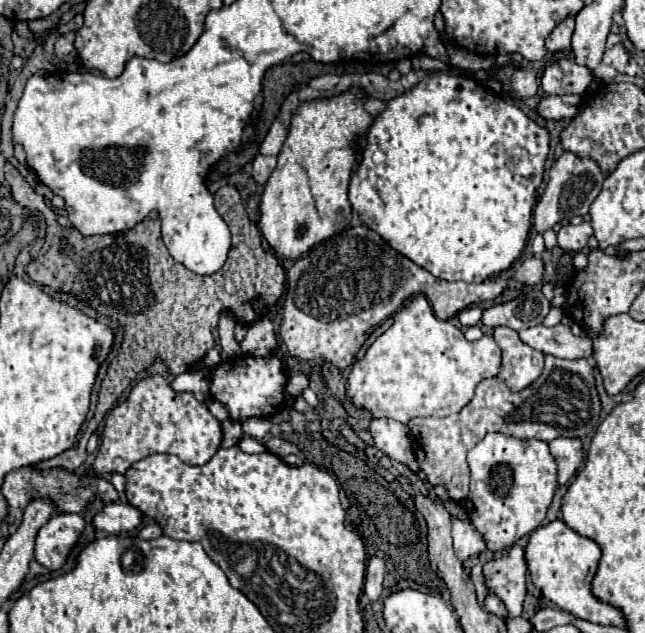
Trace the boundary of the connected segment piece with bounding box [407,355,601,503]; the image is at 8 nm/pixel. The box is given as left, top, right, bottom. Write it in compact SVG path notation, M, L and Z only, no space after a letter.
M545 355L545 369L537 381L533 381L521 393L511 393L499 377L483 379L477 385L473 399L457 413L445 419L427 417L409 421L413 435L413 449L431 485L445 487L447 495L455 503L463 503L469 491L469 467L467 453L487 435L505 433L517 439L541 439L549 443L555 437L583 437L597 423L601 413L601 401L595 387L593 367L587 359L567 361L553 355Z

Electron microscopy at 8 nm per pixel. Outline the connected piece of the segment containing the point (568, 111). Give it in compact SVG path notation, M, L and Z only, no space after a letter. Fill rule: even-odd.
M551 95L539 101L537 115L543 119L571 119L581 111L583 95Z

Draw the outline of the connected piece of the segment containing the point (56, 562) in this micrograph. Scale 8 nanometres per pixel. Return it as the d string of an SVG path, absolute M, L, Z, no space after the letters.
M55 513L37 533L35 559L51 571L61 569L67 561L67 555L79 541L83 529L85 519L81 515Z

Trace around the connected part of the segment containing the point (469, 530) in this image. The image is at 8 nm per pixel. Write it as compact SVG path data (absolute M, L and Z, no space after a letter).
M453 521L453 543L455 543L455 555L459 559L467 559L467 549L487 549L481 535L475 531L475 527L467 521Z

